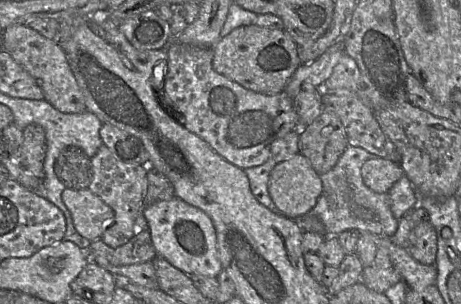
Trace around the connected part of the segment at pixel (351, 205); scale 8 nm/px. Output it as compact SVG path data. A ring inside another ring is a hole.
M348 145L340 155L335 167L326 174L320 175L322 193L308 213L323 223L325 236L338 236L339 233L351 229L384 237L391 237L396 232L398 219L391 212L388 192L375 193L366 187L362 180L363 163L374 157L377 156L363 148ZM360 209L370 213L371 216L361 215Z

